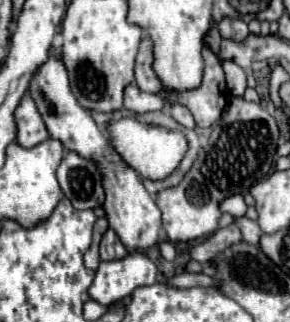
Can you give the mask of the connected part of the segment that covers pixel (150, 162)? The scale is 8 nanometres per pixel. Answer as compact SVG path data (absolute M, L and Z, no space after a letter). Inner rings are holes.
M121 119L109 125L109 139L121 157L141 173L143 179L165 179L175 171L179 161L187 151L187 139L181 131L167 131L163 127L153 127L139 123L135 119Z

